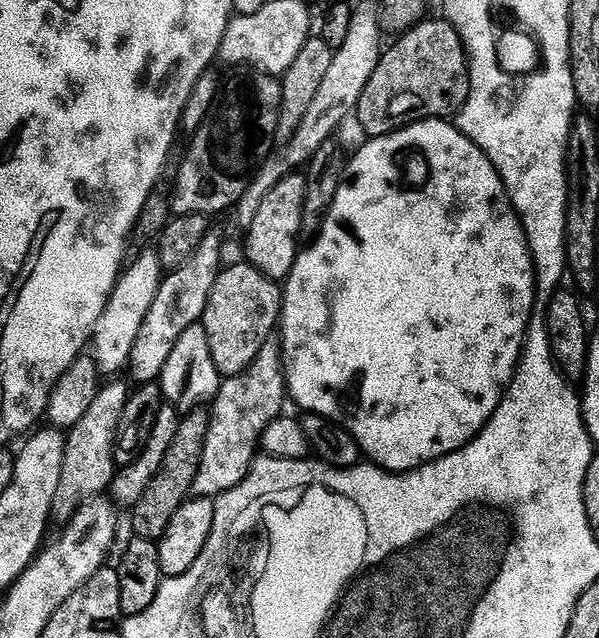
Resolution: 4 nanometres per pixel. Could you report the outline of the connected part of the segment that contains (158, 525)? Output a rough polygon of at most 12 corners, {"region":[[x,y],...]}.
{"region":[[186,412],[161,469],[130,508],[158,541],[191,495],[211,416]]}

